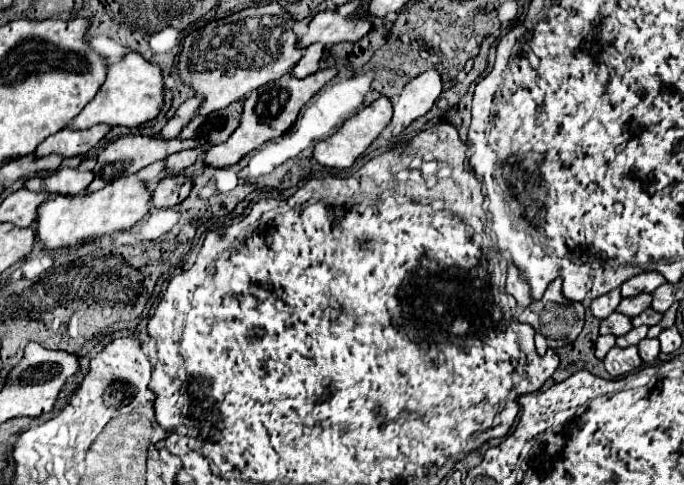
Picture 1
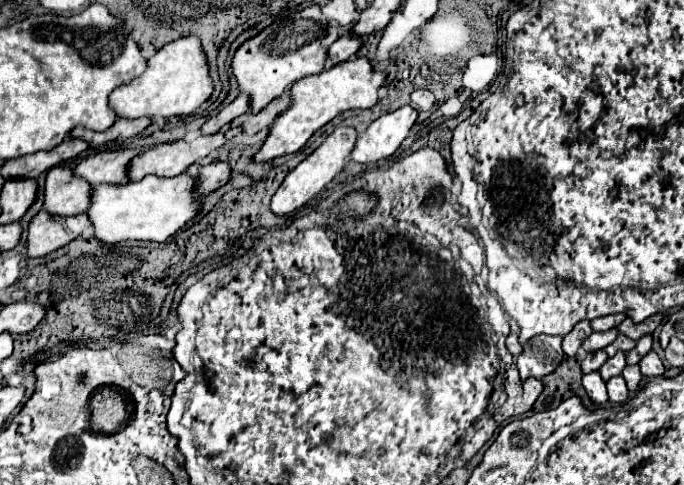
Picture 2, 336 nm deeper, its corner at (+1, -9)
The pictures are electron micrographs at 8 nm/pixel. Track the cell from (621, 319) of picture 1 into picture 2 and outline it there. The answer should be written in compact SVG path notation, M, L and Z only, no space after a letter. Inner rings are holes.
M595 350L595 352L585 354L585 358L581 362L581 368L583 368L583 372L595 372L605 364L605 360L607 360L607 352L605 350Z

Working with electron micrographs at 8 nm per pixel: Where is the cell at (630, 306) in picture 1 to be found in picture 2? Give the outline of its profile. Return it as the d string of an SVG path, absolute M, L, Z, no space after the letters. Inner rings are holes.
M617 328L605 330L605 332L593 332L589 338L585 338L583 342L583 350L585 352L593 352L597 348L605 348L607 344L611 344L617 338Z

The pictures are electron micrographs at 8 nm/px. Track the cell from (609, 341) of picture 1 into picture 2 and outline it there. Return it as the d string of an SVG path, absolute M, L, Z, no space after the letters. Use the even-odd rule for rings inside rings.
M599 372L583 374L583 386L585 386L585 390L593 402L597 402L597 404L607 402L607 388L605 388L605 382L601 380Z

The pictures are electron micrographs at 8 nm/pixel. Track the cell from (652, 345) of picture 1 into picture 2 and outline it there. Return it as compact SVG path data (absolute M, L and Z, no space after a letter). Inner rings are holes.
M633 364L633 366L625 366L625 370L623 370L621 376L625 378L627 388L629 388L631 392L635 392L635 390L639 388L639 382L641 382L641 370L639 370L637 364Z

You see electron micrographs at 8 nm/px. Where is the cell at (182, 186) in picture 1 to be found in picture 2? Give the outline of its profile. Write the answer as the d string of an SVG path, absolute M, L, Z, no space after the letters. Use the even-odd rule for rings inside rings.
M209 162L197 174L197 194L209 194L229 180L229 166L225 162Z

